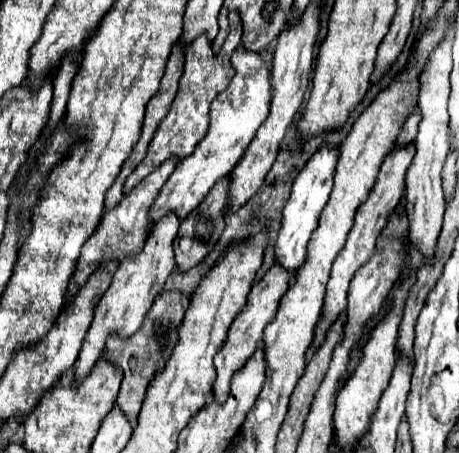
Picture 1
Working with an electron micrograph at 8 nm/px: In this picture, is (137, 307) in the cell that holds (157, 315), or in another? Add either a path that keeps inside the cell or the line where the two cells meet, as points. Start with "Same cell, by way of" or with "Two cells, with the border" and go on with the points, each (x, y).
Two cells, with the border (105, 346), (108, 336), (113, 332), (129, 336), (139, 331), (148, 310), (152, 307), (154, 300), (161, 294), (161, 291), (163, 291)

